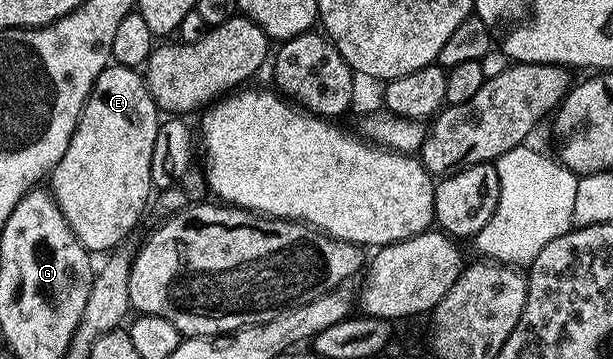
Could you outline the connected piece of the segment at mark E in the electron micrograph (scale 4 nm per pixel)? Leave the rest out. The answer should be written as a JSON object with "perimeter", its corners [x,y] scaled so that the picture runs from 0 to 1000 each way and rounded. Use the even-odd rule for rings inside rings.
{"perimeter":[[[176,181],[171,195],[158,214],[158,226],[148,251],[148,267],[142,273],[142,284],[135,292],[135,309],[129,318],[129,343],[122,351],[122,368],[116,373],[113,404],[106,415],[106,426],[100,437],[100,448],[90,462],[90,474],[82,479],[83,532],[90,540],[86,554],[88,574],[95,577],[103,618],[108,621],[111,638],[127,669],[132,685],[142,691],[144,702],[168,699],[179,702],[183,694],[192,691],[201,660],[219,632],[220,618],[227,610],[227,596],[233,588],[233,574],[240,565],[246,532],[250,543],[250,513],[246,504],[246,457],[254,451],[256,435],[250,426],[250,393],[256,393],[256,359],[263,340],[263,312],[253,295],[246,265],[240,256],[240,240],[232,206],[219,187],[197,187],[192,181]]]}

